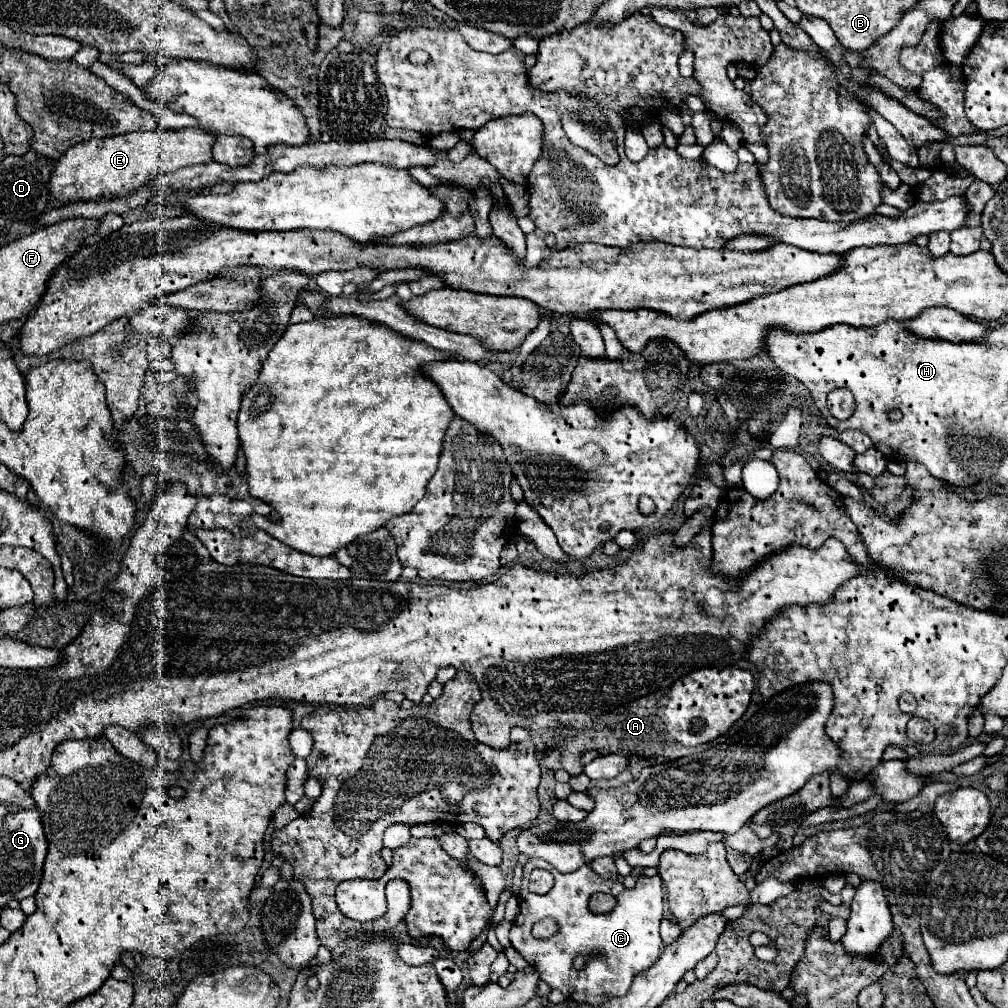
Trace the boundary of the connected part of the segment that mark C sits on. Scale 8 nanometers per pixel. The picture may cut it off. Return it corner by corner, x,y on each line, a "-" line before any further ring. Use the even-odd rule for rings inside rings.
530,858
524,866
522,890
518,894
518,900
520,912
510,930
512,946
532,968
540,972
540,978
544,982
548,982
552,988
558,988
570,1000
600,1006
610,998
624,996
632,984
632,978
650,968
662,952
658,926
662,922
664,892
660,876
642,876
638,878
636,886
628,890
618,880
600,878
588,864
572,874
562,874
552,868
552,864
540,858
-
534,868
544,868
554,874
554,888
544,896
526,890
528,876
-
596,892
612,894
616,898
616,908
608,914
592,914
588,910
588,900
-
542,918
554,918
556,922
560,922
558,934
548,940
536,940
530,934
534,922
-
592,952
602,952
604,956
592,958
588,960
588,966
584,970
576,970
574,958
578,954
588,956

